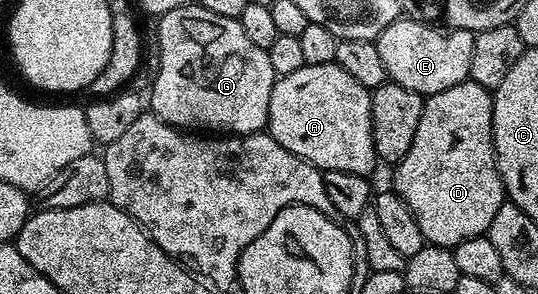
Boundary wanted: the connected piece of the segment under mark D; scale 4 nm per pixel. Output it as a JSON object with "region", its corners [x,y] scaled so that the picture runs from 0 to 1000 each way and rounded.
{"region":[[[875,269],[855,279],[848,293],[833,293],[833,306],[818,306],[818,320],[803,320],[786,337],[781,418],[773,429],[773,469],[766,469],[766,497],[758,503],[758,524],[751,524],[751,537],[740,548],[736,568],[730,575],[730,585],[734,585],[729,639],[758,701],[758,714],[766,714],[773,755],[781,755],[781,782],[788,796],[794,830],[816,830],[822,844],[840,850],[855,823],[862,823],[870,810],[885,810],[887,803],[909,793],[911,772],[914,769],[914,741],[922,741],[922,714],[929,714],[929,701],[937,690],[933,609],[926,588],[926,554],[918,534],[918,459],[914,456],[916,357],[918,330],[913,303],[892,293]]]}

